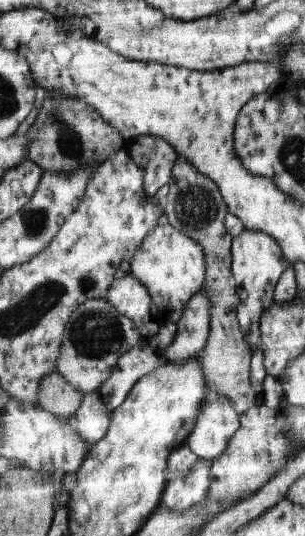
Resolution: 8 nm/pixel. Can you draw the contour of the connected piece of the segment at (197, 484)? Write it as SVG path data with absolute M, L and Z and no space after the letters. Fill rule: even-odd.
M198 457L197 463L183 478L175 478L163 493L163 504L175 511L185 511L206 498L212 484L211 461Z

